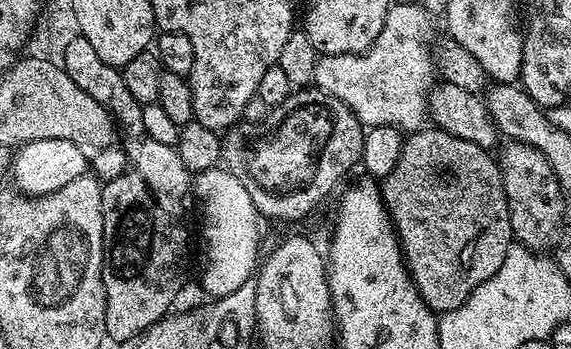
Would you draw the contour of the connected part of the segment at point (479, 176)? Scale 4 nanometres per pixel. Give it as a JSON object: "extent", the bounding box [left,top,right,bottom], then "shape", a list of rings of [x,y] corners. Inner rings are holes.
{"extent":[381,126,514,314],"shape":[[[426,126],[403,139],[400,162],[381,181],[382,200],[402,245],[406,268],[420,298],[436,314],[456,310],[482,282],[492,278],[514,240],[502,172],[490,155],[464,138]],[[402,176],[422,188],[402,196]]]}

